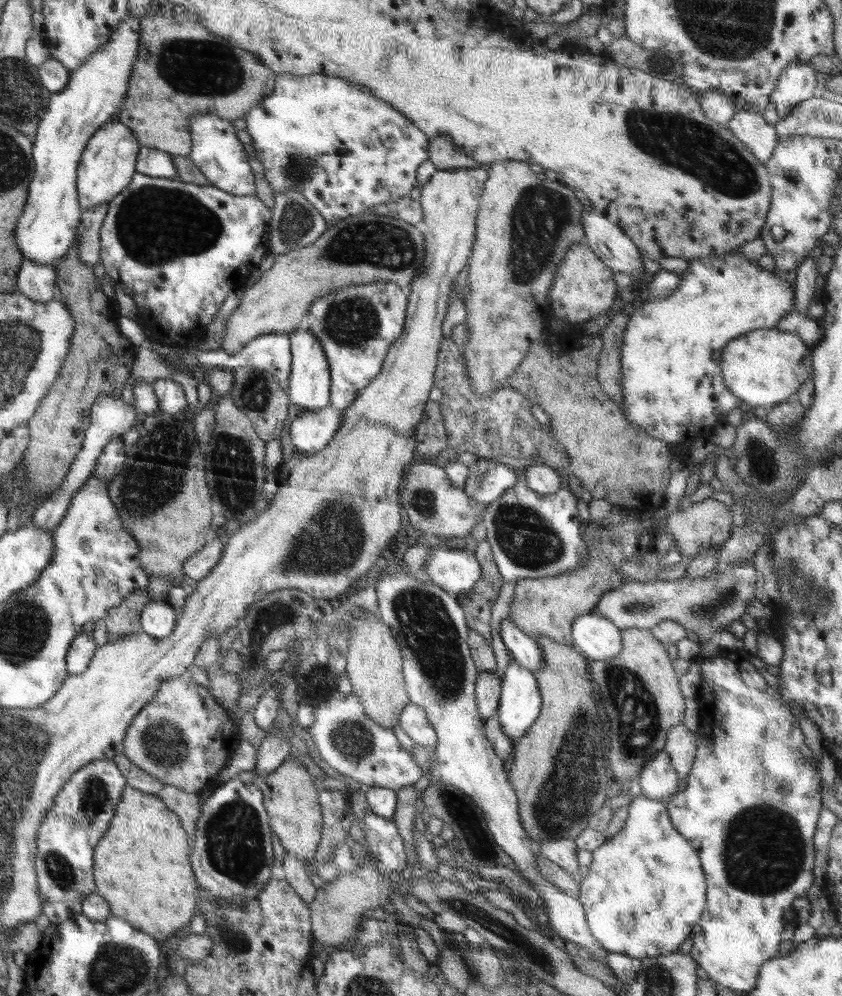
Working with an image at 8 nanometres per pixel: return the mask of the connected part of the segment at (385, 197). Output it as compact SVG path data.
M278 73L275 75L275 87L270 95L264 97L260 104L254 105L240 125L248 132L248 136L252 138L252 146L256 150L256 158L264 168L264 180L270 184L273 194L276 192L288 192L288 190L296 190L308 200L310 204L320 213L322 219L330 227L336 225L338 221L343 220L348 215L360 214L366 212L372 207L382 203L396 201L402 197L409 196L410 191L417 183L416 170L422 162L429 159L429 138L416 127L412 120L408 120L404 114L400 114L398 110L390 107L384 100L376 98L366 86L360 83L354 83L338 77L328 75L293 75L292 73Z

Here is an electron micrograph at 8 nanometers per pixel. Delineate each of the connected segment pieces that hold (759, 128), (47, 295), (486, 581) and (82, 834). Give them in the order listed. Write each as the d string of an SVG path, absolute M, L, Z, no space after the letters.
M744 109L735 112L726 125L760 162L765 163L781 138L774 125L768 124L762 115L761 112Z
M23 260L16 291L40 304L48 303L58 294L58 274L53 265Z
M486 539L478 543L474 555L480 563L481 576L466 594L460 595L458 604L465 612L469 628L476 630L488 642L491 642L491 610L504 582L498 572L490 543Z
M95 759L86 767L80 768L80 771L71 777L68 784L62 786L62 790L56 794L54 806L46 812L44 822L40 824L38 831L38 853L34 856L34 870L36 879L38 879L42 914L46 914L51 923L59 925L74 915L82 913L83 900L96 892L93 877L93 851L102 836L106 834L106 830L111 828L111 821L114 819L116 808L123 798L123 791L127 785L127 778L115 759Z

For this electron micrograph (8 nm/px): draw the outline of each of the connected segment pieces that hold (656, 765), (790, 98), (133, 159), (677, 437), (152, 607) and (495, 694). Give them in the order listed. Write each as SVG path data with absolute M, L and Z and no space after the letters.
M665 751L654 756L638 778L642 796L668 802L680 790L680 778L671 766L671 760Z
M794 60L784 68L784 71L780 73L778 77L778 84L774 89L774 92L770 95L770 102L776 108L777 115L780 119L783 119L792 111L792 109L800 102L804 102L809 98L817 95L819 85L816 80L817 71L808 61Z
M120 120L104 123L83 150L78 174L79 207L82 210L91 209L100 203L112 201L126 190L135 176L140 150L142 145L132 128Z
M736 251L727 253L723 256L708 256L692 260L686 271L679 273L682 277L680 287L668 297L662 300L647 301L644 306L634 309L634 313L629 316L628 325L624 329L624 345L620 356L620 365L622 372L622 392L624 392L624 408L623 415L626 420L632 424L632 428L642 428L644 434L648 434L650 438L662 440L666 442L672 449L672 453L681 460L683 464L691 464L688 451L690 446L698 439L704 438L711 441L712 430L715 426L722 425L726 419L726 414L734 408L745 407L742 399L734 396L734 393L726 387L724 379L722 379L722 370L720 365L710 363L714 350L722 349L730 340L744 336L749 332L758 329L774 329L778 325L778 321L793 310L792 300L795 299L794 289L790 284L772 271L772 267L766 261L754 262L744 256L739 256Z
M150 601L140 613L141 632L149 640L172 634L178 615L167 601Z
M482 672L475 684L476 705L483 722L488 721L499 708L501 681L495 672Z

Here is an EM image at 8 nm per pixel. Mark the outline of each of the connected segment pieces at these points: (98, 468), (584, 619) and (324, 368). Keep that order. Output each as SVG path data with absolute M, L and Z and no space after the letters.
M122 435L114 437L102 450L102 454L96 460L96 466L92 470L94 477L104 479L106 483L112 482L118 473L124 468L124 460L126 460L126 448L124 446L124 438Z
M593 612L576 617L571 628L573 645L594 660L612 658L622 650L620 632L602 613Z
M304 325L290 334L291 337L291 372L288 379L287 396L301 412L326 408L330 404L331 376L324 350L316 336Z

